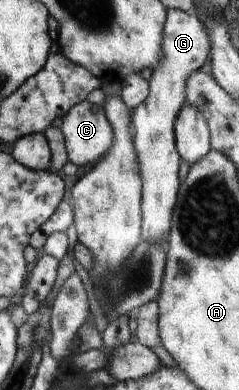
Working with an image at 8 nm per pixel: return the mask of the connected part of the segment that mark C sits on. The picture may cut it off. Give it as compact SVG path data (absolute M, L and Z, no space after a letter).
M81 101L62 119L61 133L71 163L83 167L99 161L109 151L113 129L102 105Z

